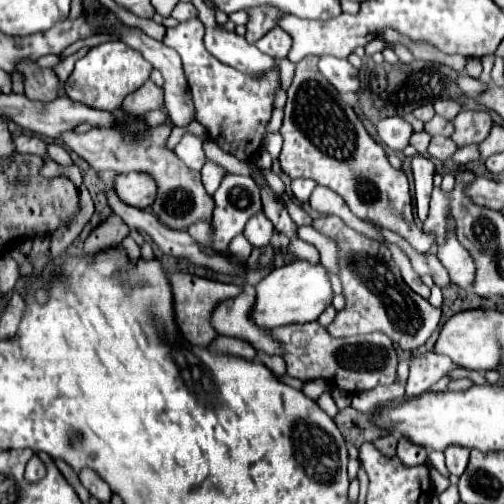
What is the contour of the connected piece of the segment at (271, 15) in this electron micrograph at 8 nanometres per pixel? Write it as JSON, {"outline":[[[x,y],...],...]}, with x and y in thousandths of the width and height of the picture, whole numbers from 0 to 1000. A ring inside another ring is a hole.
{"outline":[[[504,12],[504,16],[488,16],[492,24],[492,63],[488,63],[488,79],[496,87],[504,87],[508,79],[516,79],[532,60],[548,56],[556,36],[563,32],[563,24],[556,24],[544,12]]]}

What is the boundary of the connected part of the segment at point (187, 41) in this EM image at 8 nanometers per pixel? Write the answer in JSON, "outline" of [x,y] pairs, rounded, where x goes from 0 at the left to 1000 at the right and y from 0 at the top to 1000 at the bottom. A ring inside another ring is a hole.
{"outline":[[[381,36],[357,44],[349,56],[333,56],[321,83],[345,95],[361,115],[365,147],[389,214],[389,238],[409,250],[417,278],[472,317],[500,317],[520,286],[520,270],[544,214],[540,190],[552,171],[552,135],[532,151],[484,151],[468,135],[429,119],[405,95],[401,75],[405,48],[393,36]]]}

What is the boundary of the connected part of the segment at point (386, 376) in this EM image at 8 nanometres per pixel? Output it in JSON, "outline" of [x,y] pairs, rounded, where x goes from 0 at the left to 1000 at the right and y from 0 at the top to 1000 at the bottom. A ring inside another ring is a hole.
{"outline":[[[631,639],[607,643],[571,643],[536,655],[540,675],[560,687],[560,710],[567,718],[567,742],[591,750],[599,758],[643,750],[655,754],[659,766],[690,778],[710,782],[722,774],[738,774],[750,762],[778,762],[778,746],[786,734],[786,706],[770,694],[754,694],[754,679],[778,679],[770,667],[742,659],[742,663],[714,663],[698,671],[659,671],[651,667],[647,651]]]}

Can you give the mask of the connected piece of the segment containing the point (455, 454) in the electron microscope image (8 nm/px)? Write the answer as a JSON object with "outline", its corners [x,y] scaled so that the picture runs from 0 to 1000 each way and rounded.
{"outline":[[[889,885],[881,893],[881,909],[885,909],[885,925],[893,933],[893,940],[905,940],[913,944],[921,933],[925,933],[925,921],[929,921],[929,905],[933,905],[933,893],[921,889],[921,885]]]}

